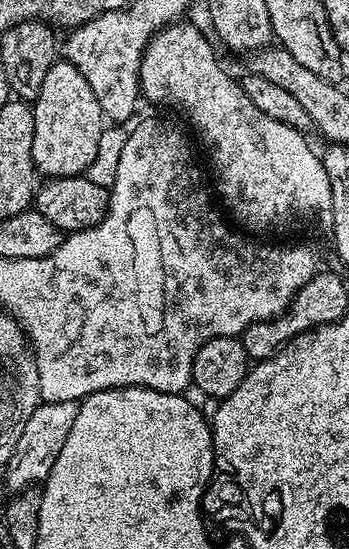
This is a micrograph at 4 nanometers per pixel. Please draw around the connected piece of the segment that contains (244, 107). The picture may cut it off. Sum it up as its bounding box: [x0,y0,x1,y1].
[138,21,332,231]

